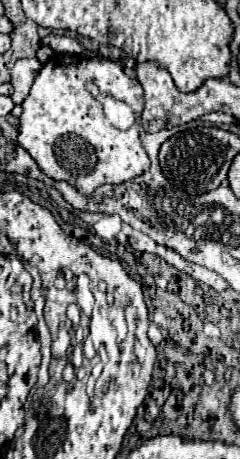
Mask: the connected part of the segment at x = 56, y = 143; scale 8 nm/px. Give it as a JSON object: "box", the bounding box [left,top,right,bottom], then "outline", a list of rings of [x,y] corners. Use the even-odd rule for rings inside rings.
{"box":[18,56,150,196],"outline":[[[52,56],[36,76],[30,96],[22,102],[22,116],[20,116],[20,126],[18,126],[18,144],[36,160],[40,170],[50,176],[52,180],[64,180],[70,186],[74,186],[80,194],[90,196],[98,186],[102,184],[122,184],[128,182],[140,174],[144,174],[150,168],[148,154],[144,152],[140,144],[140,114],[144,108],[144,96],[142,96],[142,86],[136,78],[130,78],[116,62],[112,60],[88,60],[80,58],[68,58],[68,56]],[[94,80],[100,88],[100,92],[106,92],[110,96],[116,96],[118,100],[124,100],[136,116],[136,124],[128,128],[126,132],[114,128],[108,124],[102,106],[98,100],[86,90],[86,82]]]}

